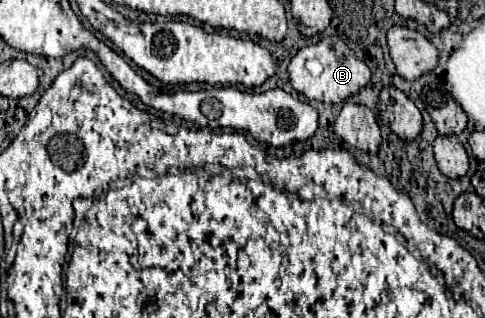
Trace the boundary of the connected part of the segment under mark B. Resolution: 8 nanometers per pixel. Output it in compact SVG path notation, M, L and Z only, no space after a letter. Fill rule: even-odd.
M338 36L322 38L318 44L302 48L292 58L292 62L288 66L288 76L290 76L292 88L298 94L302 94L306 100L318 100L318 102L330 102L330 104L338 104L354 94L358 94L372 78L370 68L364 62L360 62L356 58L356 54ZM310 60L316 60L322 66L322 72L316 72L316 74L310 72L306 66Z

